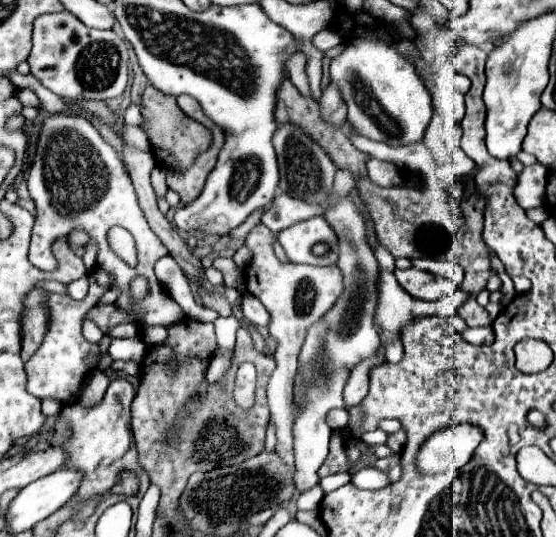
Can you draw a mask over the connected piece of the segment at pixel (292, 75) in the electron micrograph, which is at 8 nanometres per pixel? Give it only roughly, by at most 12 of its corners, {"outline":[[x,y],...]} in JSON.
{"outline":[[301,51],[289,59],[289,79],[303,97],[311,97]]}

